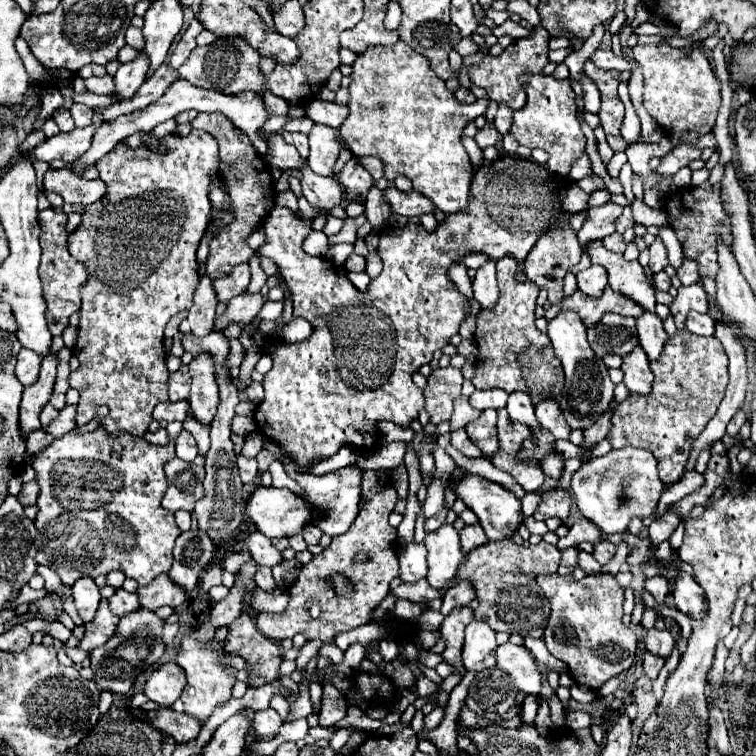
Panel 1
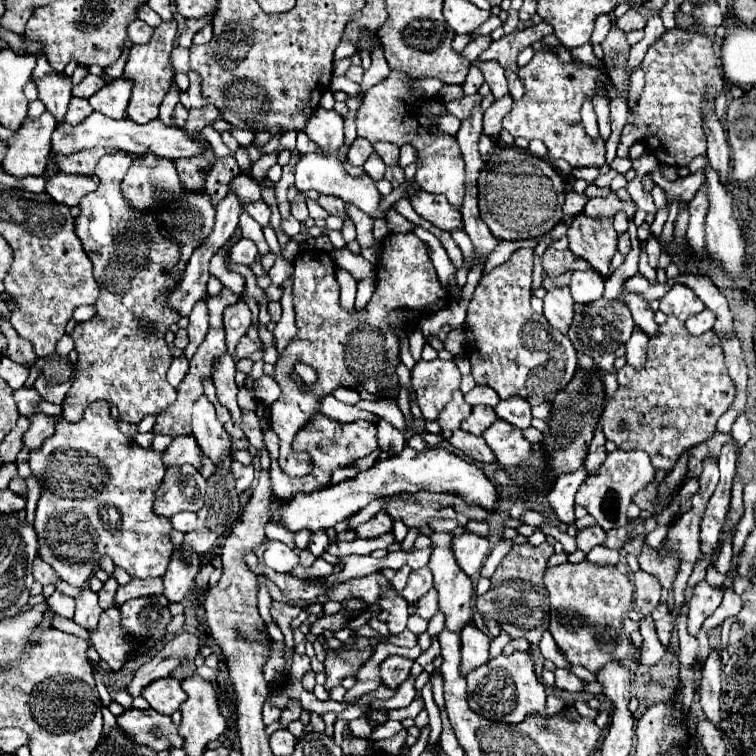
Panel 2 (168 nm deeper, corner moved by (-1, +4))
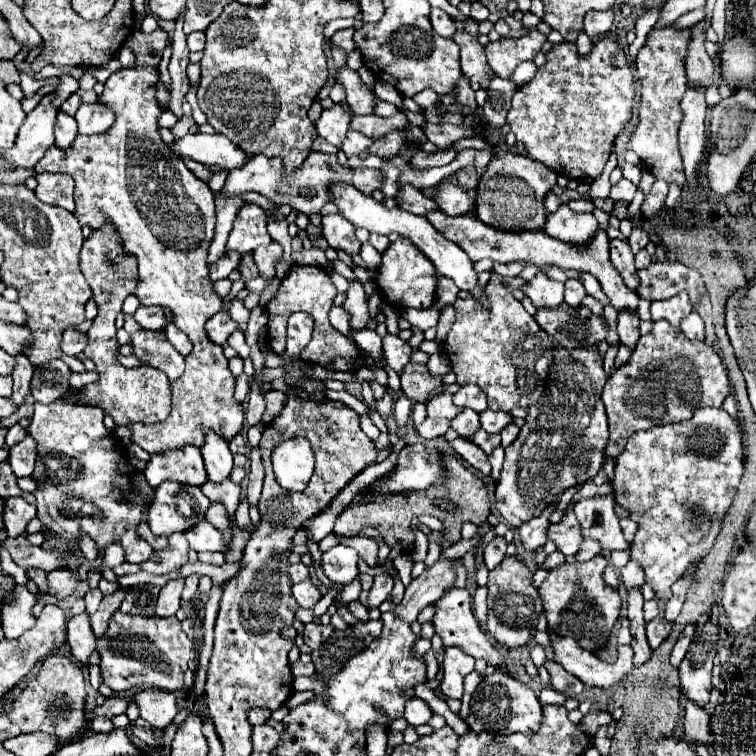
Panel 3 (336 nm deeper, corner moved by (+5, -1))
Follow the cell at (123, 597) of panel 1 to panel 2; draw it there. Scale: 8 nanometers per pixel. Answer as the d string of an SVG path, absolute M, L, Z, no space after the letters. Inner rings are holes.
M113 577L103 585L103 589L99 591L99 605L101 605L101 609L117 607L117 605L115 605L115 593L117 593L117 587L119 587L119 583L117 583Z

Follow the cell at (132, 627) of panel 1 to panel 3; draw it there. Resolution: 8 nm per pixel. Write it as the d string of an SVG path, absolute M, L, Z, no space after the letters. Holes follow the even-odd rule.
M139 584L131 586L125 594L125 600L121 602L121 612L125 614L141 614L141 616L155 616L155 602L159 596L159 586L151 584Z

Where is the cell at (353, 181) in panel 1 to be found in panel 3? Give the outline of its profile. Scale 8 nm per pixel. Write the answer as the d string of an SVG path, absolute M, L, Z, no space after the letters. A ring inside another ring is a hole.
M349 130L347 132L347 138L343 142L343 150L347 156L353 156L353 154L363 154L369 146L373 144L371 138L367 138L365 134L357 132L357 130Z

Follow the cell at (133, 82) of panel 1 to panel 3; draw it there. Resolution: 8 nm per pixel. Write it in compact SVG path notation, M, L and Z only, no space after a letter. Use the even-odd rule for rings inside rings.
M99 102L81 104L81 108L75 114L75 120L79 126L77 128L79 134L99 134L99 130L107 130L113 124L115 114L101 106Z

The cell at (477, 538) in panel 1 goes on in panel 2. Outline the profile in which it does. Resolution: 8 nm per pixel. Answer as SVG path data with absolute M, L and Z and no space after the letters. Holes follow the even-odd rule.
M465 531L463 535L453 537L453 551L461 569L473 577L485 563L489 555L489 539Z

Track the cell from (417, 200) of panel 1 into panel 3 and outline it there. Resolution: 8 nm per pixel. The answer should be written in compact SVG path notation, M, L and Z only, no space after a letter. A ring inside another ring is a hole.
M433 210L433 212L427 214L427 220L447 240L451 240L457 246L461 246L469 254L469 258L473 262L489 258L489 260L501 262L501 264L525 262L525 264L535 266L535 268L543 268L547 264L547 266L583 270L583 272L589 272L591 276L595 276L599 280L603 292L607 294L607 298L611 300L611 306L615 310L623 310L623 308L637 310L639 296L623 284L623 280L619 278L619 272L611 266L611 260L609 260L609 238L607 238L605 230L599 230L599 234L595 234L595 238L591 238L591 242L587 242L587 246L567 246L565 242L559 242L557 238L551 238L545 230L501 232L499 228L493 228L493 226L487 226L487 224L479 222L475 216L455 216L453 218L453 216L443 214L441 210Z

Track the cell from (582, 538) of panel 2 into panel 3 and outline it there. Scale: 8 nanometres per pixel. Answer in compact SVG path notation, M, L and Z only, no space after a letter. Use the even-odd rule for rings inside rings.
M573 510L565 512L565 516L559 524L551 524L547 528L547 540L553 540L557 550L563 552L565 556L579 552L579 544L581 544L583 536L581 536L581 526L579 526Z

